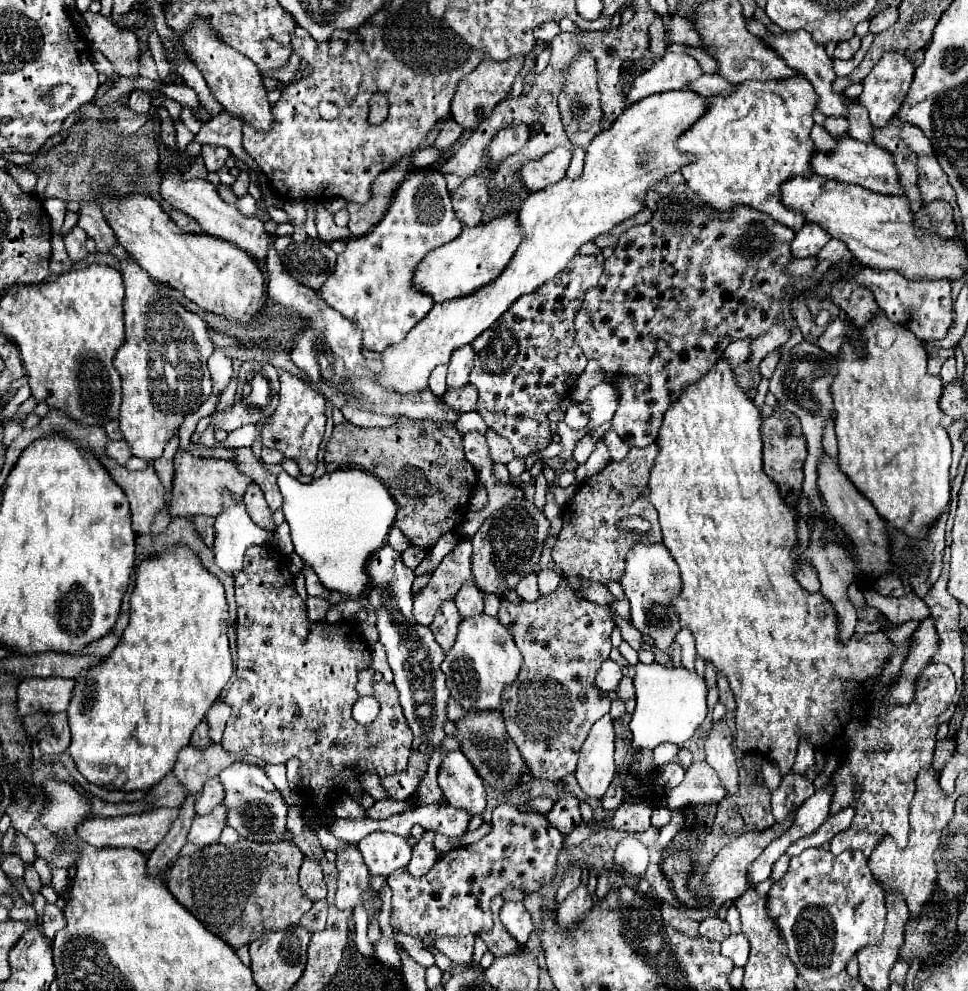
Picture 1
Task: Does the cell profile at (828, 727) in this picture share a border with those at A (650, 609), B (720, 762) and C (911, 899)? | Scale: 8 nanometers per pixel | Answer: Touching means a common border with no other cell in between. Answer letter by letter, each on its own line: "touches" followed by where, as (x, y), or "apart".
A: touches (680, 585)
B: touches (733, 738)
C: touches (908, 820)

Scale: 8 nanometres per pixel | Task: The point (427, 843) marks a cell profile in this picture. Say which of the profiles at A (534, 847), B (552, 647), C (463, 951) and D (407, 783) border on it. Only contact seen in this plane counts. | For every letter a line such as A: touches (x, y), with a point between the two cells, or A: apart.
A: touches (424, 873)
B: apart
C: apart
D: apart

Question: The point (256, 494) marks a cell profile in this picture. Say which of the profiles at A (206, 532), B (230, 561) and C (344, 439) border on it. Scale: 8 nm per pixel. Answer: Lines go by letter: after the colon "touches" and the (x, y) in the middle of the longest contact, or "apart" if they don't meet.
A: apart
B: touches (253, 520)
C: apart

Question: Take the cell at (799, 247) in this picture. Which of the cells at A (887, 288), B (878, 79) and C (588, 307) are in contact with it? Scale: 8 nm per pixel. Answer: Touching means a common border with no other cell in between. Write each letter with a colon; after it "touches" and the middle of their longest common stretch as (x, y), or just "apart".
A: apart
B: apart
C: touches (790, 246)

